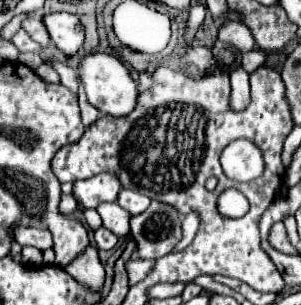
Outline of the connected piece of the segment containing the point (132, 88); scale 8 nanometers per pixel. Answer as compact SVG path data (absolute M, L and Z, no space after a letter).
M87 53L81 63L79 63L79 77L81 77L81 85L87 93L87 99L93 107L97 107L101 113L113 115L113 117L123 117L127 113L131 113L131 109L135 107L135 99L137 99L137 85L131 79L129 71L125 69L125 65L109 53Z

